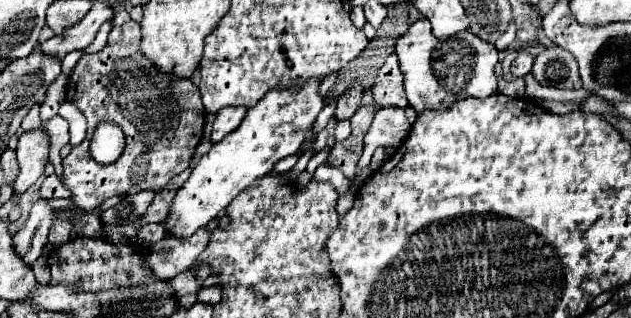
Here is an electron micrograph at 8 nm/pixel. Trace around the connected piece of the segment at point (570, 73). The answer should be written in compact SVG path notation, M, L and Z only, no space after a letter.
M550 45L544 47L534 59L532 73L540 85L556 87L556 89L580 89L582 81L578 75L576 59L570 51Z

